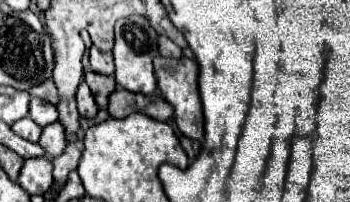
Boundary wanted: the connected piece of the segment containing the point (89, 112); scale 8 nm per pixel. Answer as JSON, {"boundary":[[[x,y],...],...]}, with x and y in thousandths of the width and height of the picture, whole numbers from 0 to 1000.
{"boundary":[[[234,411],[223,431],[217,500],[223,500],[223,550],[229,550],[234,579],[246,579],[246,589],[269,589],[274,579],[280,520],[274,520],[274,500],[269,500],[269,480],[263,480],[263,460],[257,460],[257,441],[251,441],[246,411]]]}

